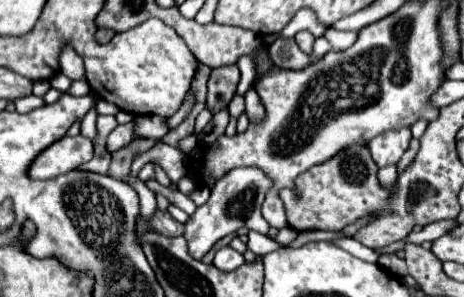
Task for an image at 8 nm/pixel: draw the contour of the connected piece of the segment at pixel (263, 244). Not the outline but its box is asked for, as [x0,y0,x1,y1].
[248,231,282,255]

